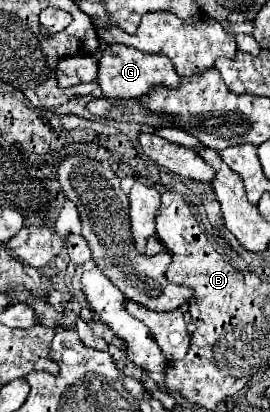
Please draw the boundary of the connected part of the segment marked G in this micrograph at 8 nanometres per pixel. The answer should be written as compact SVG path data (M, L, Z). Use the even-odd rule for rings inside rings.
M110 45L108 51L104 51L100 63L98 63L98 85L102 89L104 97L110 99L136 99L142 95L148 95L148 89L154 85L164 87L176 87L180 77L174 71L174 65L164 55L152 55L138 51L128 45Z

